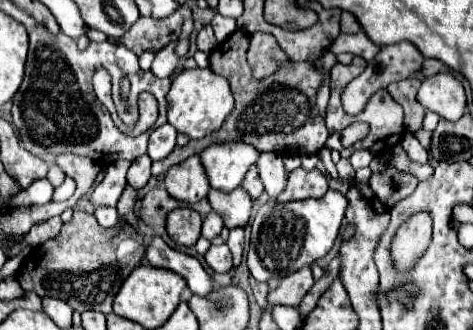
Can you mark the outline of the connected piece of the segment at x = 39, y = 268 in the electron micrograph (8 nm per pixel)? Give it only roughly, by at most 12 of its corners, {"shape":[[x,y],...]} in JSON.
{"shape":[[77,210],[31,250],[23,290],[77,312],[113,312],[141,264],[127,222]]}

